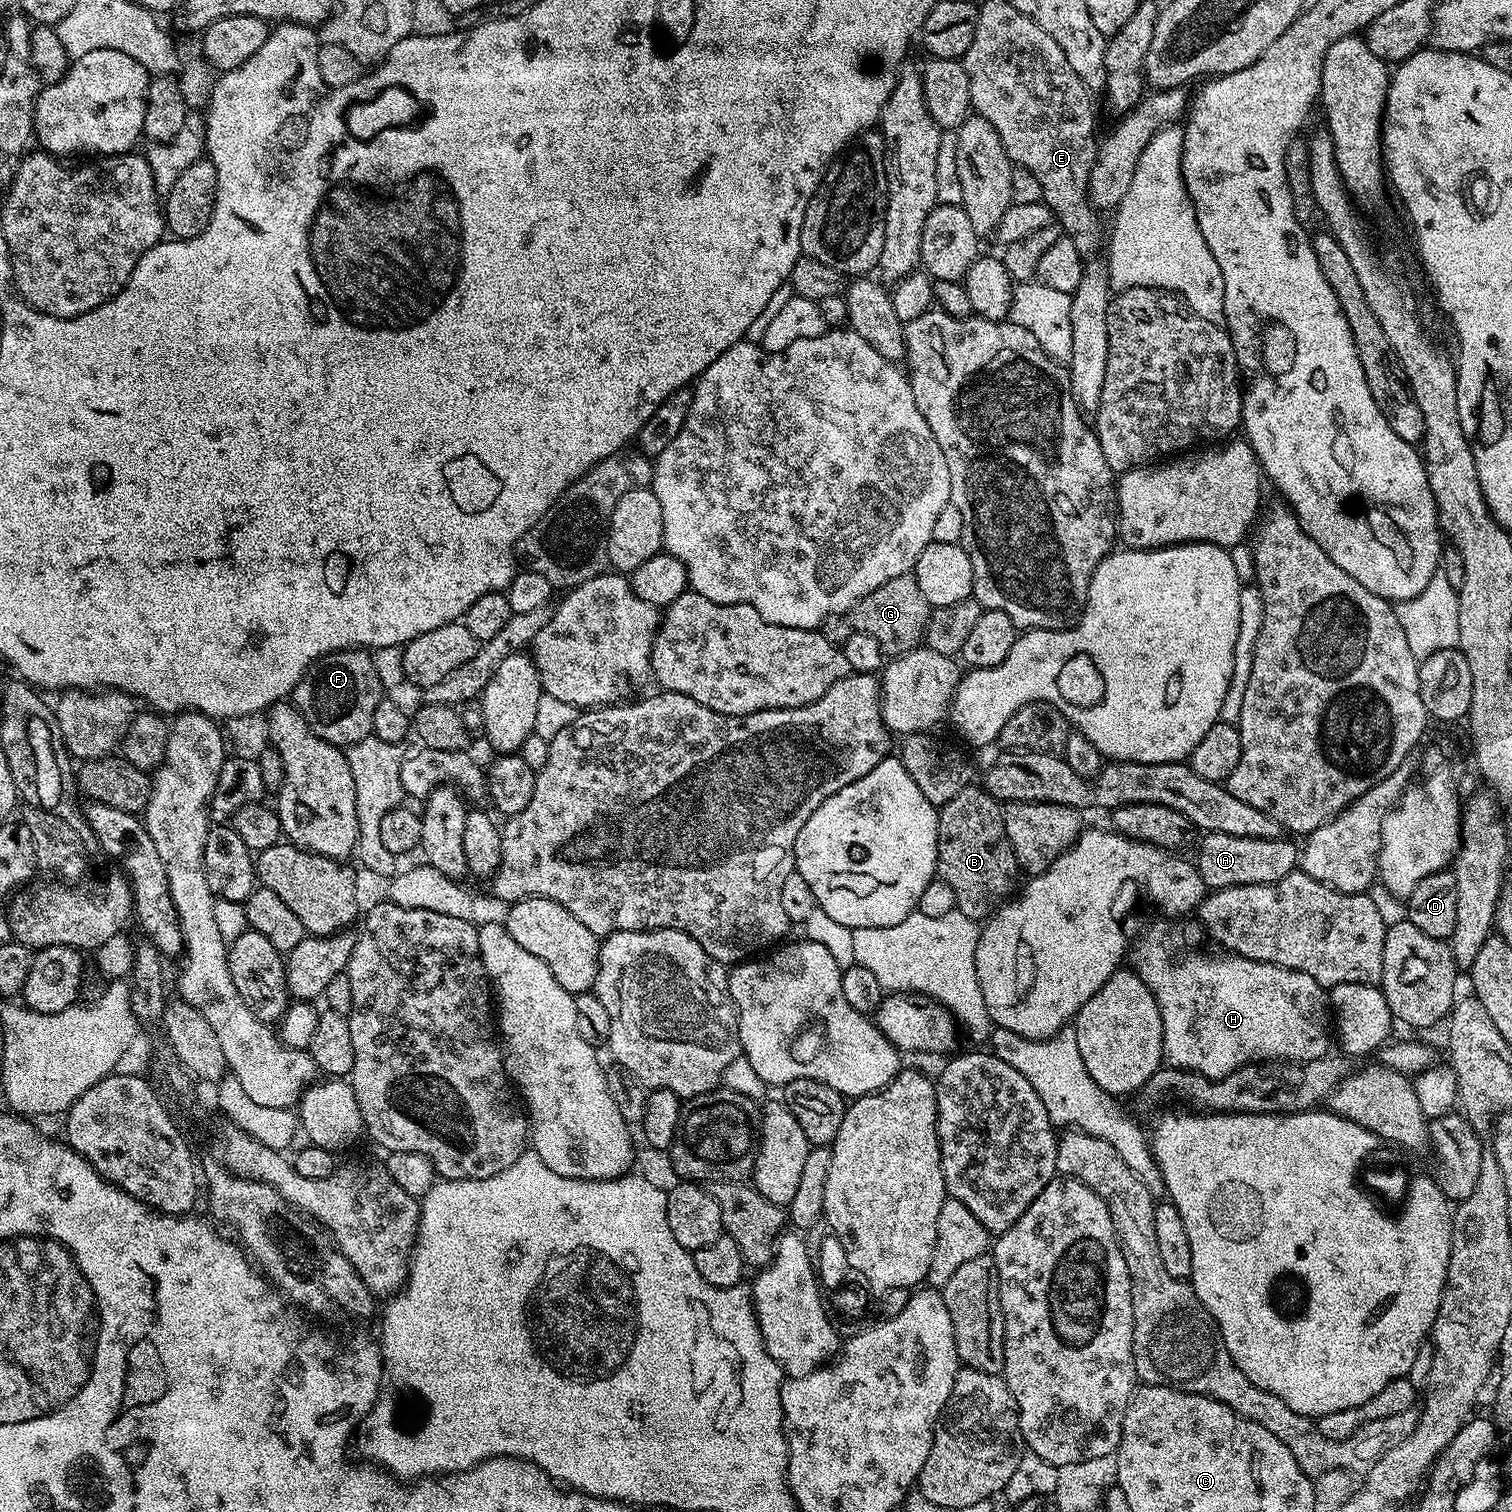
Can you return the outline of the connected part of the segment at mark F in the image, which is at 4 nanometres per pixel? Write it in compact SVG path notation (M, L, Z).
M343 648L310 665L308 673L296 683L294 707L310 726L313 736L337 746L351 746L372 735L374 710L378 710L381 698L372 652L363 648Z

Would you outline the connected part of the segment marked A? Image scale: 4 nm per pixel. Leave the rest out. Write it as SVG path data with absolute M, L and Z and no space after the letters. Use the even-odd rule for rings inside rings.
M1210 832L1203 839L1194 867L1208 890L1278 882L1278 878L1286 878L1298 864L1297 845L1292 845L1287 838L1238 838L1234 834Z

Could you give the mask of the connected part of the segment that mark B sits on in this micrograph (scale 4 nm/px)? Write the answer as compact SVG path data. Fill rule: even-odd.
M969 786L958 790L939 813L936 847L939 879L954 890L956 911L983 922L1013 895L1012 883L1018 873L1010 838L1006 838L1001 801L994 799L983 786Z

